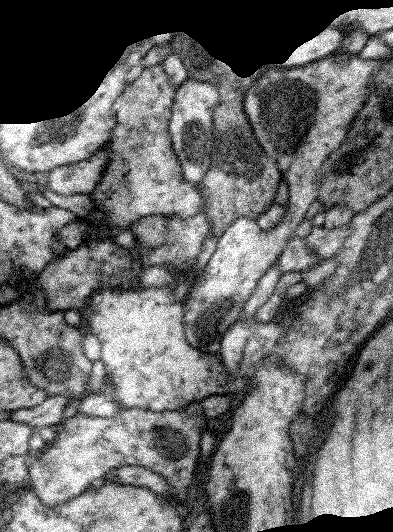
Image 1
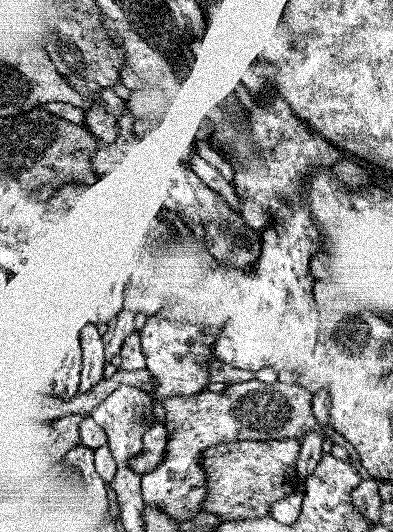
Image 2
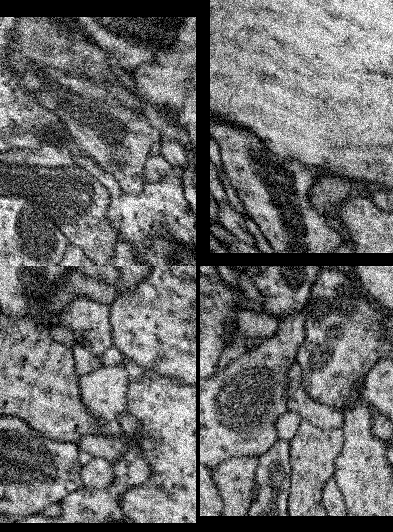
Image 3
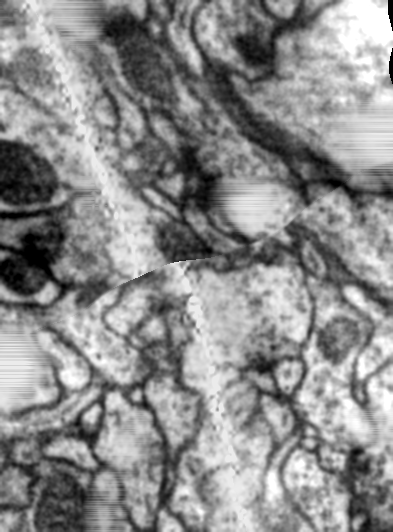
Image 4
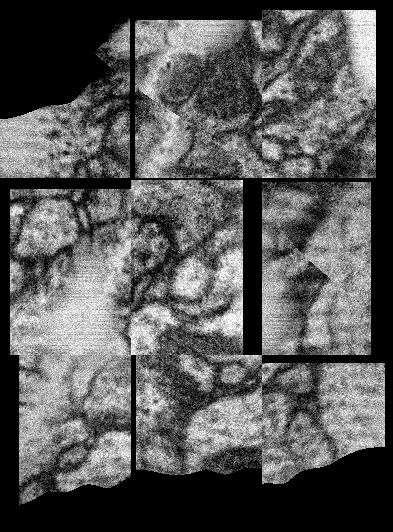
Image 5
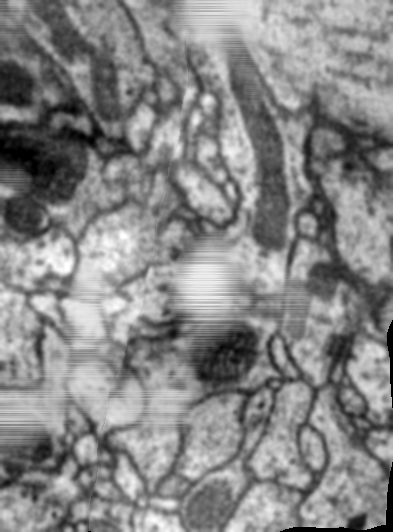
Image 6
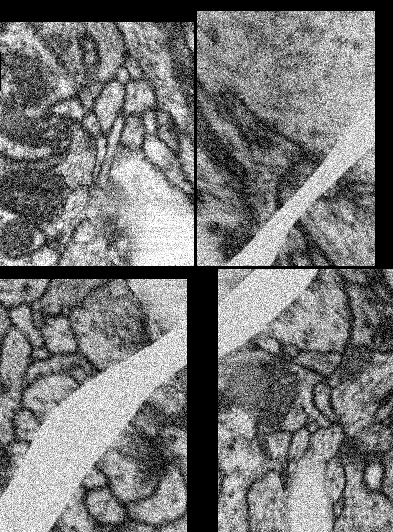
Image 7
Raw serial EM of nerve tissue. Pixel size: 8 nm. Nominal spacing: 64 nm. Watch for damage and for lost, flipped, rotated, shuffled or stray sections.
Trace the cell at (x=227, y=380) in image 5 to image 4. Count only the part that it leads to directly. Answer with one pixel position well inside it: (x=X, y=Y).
(x=313, y=260)

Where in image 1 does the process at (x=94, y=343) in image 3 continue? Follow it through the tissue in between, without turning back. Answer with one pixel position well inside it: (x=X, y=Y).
(x=69, y=236)

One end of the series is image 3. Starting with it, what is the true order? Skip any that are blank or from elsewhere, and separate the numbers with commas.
3, 5, 6, 7, 2, 1, 4

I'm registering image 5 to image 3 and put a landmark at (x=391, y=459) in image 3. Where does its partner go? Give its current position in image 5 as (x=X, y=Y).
(x=43, y=481)

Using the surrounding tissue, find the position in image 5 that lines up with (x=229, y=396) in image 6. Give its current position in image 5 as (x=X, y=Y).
(x=38, y=356)

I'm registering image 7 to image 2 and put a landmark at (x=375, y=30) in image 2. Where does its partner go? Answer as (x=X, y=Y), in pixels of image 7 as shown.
(x=353, y=33)

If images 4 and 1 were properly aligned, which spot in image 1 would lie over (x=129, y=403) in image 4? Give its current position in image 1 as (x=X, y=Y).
(x=54, y=234)

